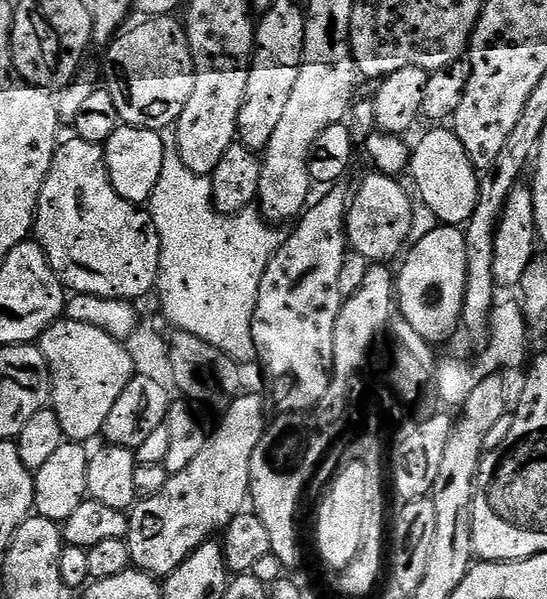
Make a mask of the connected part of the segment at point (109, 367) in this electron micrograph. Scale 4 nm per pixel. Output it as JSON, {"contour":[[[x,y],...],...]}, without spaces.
{"contour":[[[61,318],[45,330],[38,341],[38,347],[52,371],[51,407],[56,413],[65,437],[72,442],[89,442],[99,437],[106,426],[106,418],[110,418],[110,410],[114,410],[114,402],[122,398],[122,390],[132,381],[131,356],[121,341],[115,340],[106,330],[98,330],[98,326],[86,326],[86,322],[74,322]]]}

